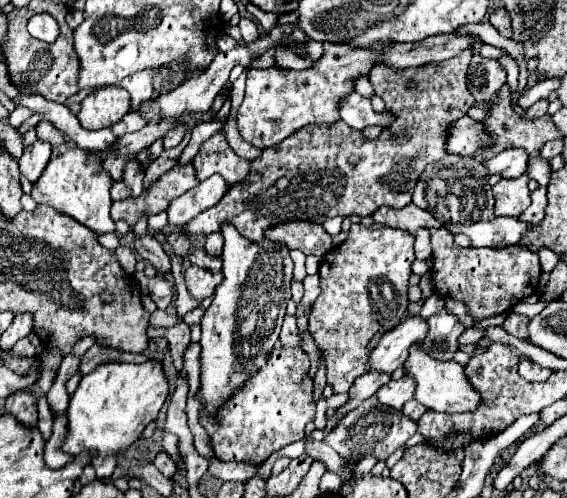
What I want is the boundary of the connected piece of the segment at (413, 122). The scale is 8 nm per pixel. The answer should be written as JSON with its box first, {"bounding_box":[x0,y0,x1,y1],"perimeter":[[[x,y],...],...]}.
{"bounding_box":[184,53,474,241],"perimeter":[[[460,53],[448,61],[438,65],[426,65],[416,69],[384,69],[384,65],[374,65],[370,71],[370,81],[374,91],[384,102],[387,111],[396,115],[396,121],[386,127],[380,137],[366,139],[360,131],[350,129],[344,121],[336,121],[328,125],[306,125],[292,133],[292,137],[284,139],[280,145],[272,149],[264,149],[258,159],[250,165],[250,177],[230,187],[230,191],[222,197],[222,201],[198,217],[194,217],[184,233],[186,235],[210,235],[220,231],[222,221],[230,221],[240,235],[250,241],[262,241],[264,229],[278,225],[280,221],[312,221],[324,223],[328,217],[368,217],[376,209],[388,205],[392,209],[402,209],[412,203],[412,191],[416,185],[416,177],[424,171],[426,165],[440,161],[444,153],[444,129],[448,129],[448,121],[456,117],[464,117],[466,111],[474,105],[474,97],[466,87],[466,69],[472,59],[472,53]]]}

